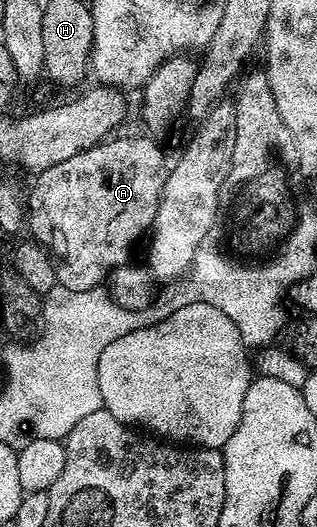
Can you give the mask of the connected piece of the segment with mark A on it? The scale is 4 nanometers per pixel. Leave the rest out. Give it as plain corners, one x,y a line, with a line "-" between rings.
151,136
144,138
116,138
109,137
107,140
90,147
88,150
78,152
78,156
70,156
70,160
62,160
62,164
54,164
54,168
46,168
41,174
35,175
32,191
26,198
26,226
32,229
31,237
42,246
47,246
53,259
56,261
56,281
70,288
74,292
86,292
87,290
99,287
107,279
112,271
120,266
129,265
132,249
136,246
136,241
140,237
147,235
152,229
152,222
156,219
160,197
164,191
164,185
168,179
170,169
169,159
164,159
164,154
160,151
161,143

